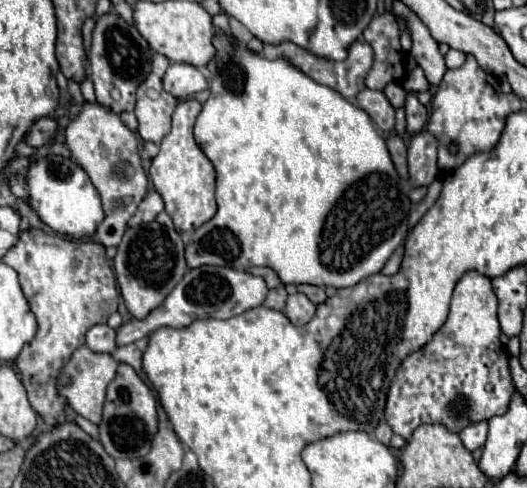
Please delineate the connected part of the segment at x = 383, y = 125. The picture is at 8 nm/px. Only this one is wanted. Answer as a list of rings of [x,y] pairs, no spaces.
[[[364,88],[364,90],[358,94],[356,100],[358,100],[358,106],[370,114],[372,122],[374,122],[382,132],[394,130],[394,108],[392,108],[392,104],[388,102],[388,98],[386,98],[382,92]]]

